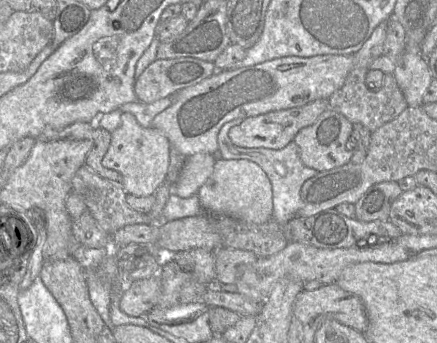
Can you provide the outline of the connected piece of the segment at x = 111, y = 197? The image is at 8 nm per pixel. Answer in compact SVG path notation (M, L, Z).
M86 164L75 173L71 192L82 198L87 210L108 235L126 225L151 222L148 214L139 213L128 205L127 193L120 184L102 178Z

